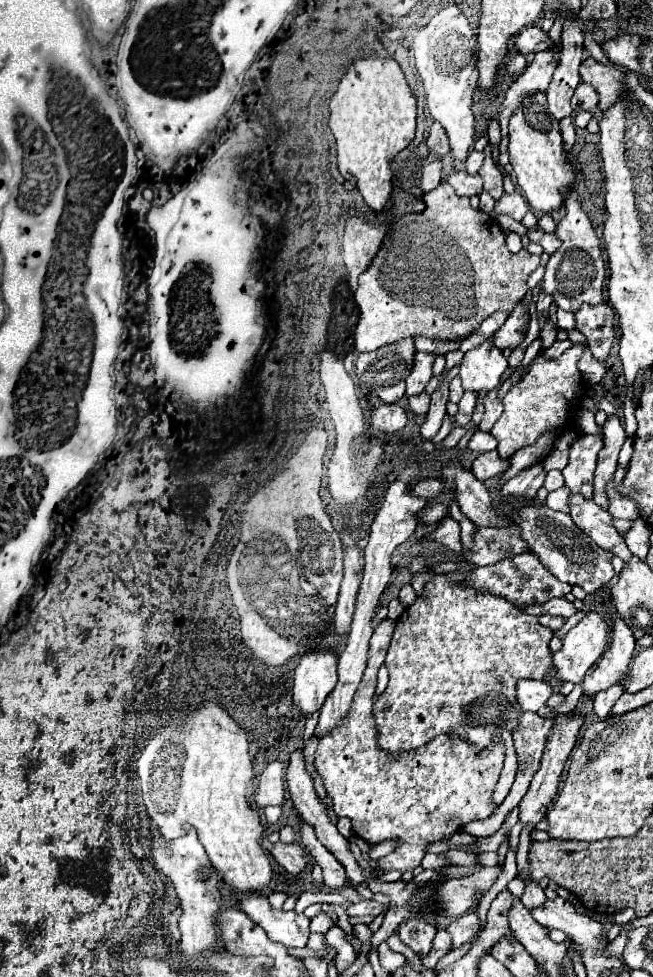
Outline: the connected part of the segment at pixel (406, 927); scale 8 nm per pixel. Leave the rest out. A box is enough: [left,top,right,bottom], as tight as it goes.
[398,918,436,956]

